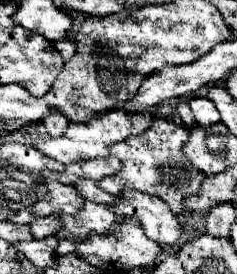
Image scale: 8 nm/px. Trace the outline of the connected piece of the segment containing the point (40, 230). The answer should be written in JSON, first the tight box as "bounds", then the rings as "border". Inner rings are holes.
{"bounds":[28,216,58,238],"border":[[[40,216],[40,218],[36,218],[34,222],[28,224],[34,238],[52,236],[56,232],[56,226],[58,226],[58,220],[54,216]]]}

